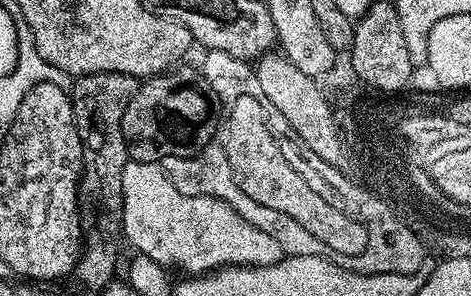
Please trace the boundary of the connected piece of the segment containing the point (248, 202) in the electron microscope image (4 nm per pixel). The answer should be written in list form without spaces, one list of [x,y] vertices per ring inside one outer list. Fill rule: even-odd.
[[[215,141],[209,143],[200,154],[192,159],[164,157],[160,166],[164,177],[168,177],[168,181],[172,181],[172,186],[188,197],[211,195],[224,202],[230,199],[228,206],[240,218],[248,221],[248,225],[260,229],[260,233],[268,233],[268,237],[272,237],[272,241],[280,241],[280,245],[286,245],[288,255],[295,255],[296,257],[325,255],[327,249],[324,241],[316,241],[316,237],[312,237],[312,233],[308,233],[308,229],[304,229],[304,225],[300,225],[300,221],[292,221],[292,217],[288,217],[284,213],[276,213],[276,209],[268,209],[264,205],[252,201],[252,197],[238,195],[238,189],[234,191],[235,183],[230,183],[230,177],[233,173],[226,171],[226,167],[222,167],[222,154],[225,152],[225,146],[221,142]]]

